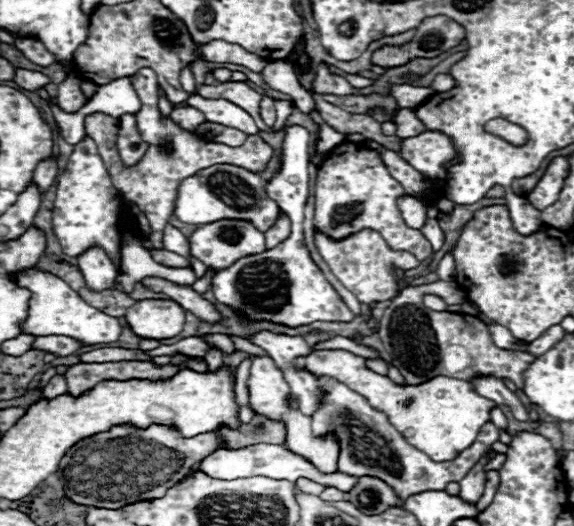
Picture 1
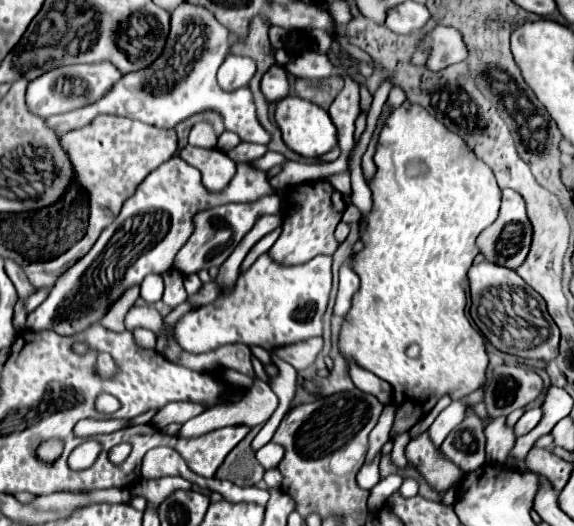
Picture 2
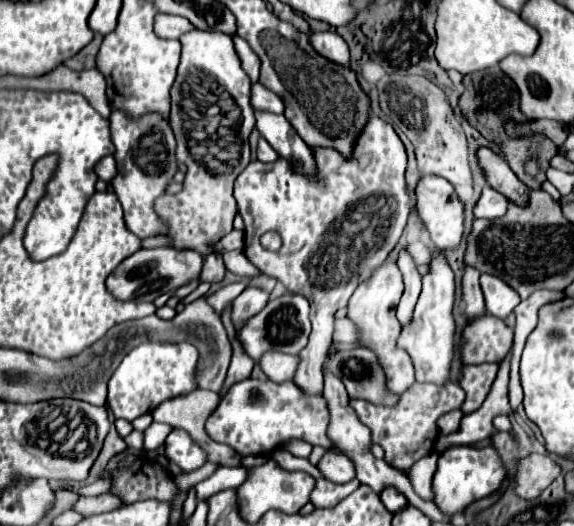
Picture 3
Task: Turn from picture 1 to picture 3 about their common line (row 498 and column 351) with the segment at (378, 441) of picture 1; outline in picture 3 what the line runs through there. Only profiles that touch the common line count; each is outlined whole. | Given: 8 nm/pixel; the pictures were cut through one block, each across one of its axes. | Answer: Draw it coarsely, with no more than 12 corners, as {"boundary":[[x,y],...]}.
{"boundary":[[456,382],[412,384],[394,406],[350,400],[402,472],[434,450]]}

